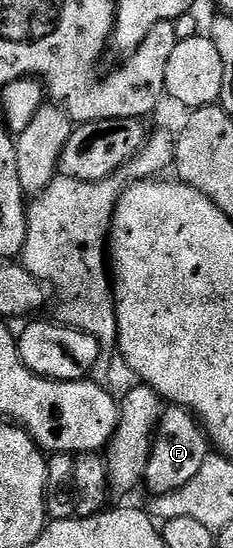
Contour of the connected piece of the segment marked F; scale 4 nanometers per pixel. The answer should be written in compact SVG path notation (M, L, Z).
M170 404L162 412L157 436L153 439L153 454L147 467L145 485L150 494L179 491L199 475L204 461L211 454L211 442L201 424L188 409Z

